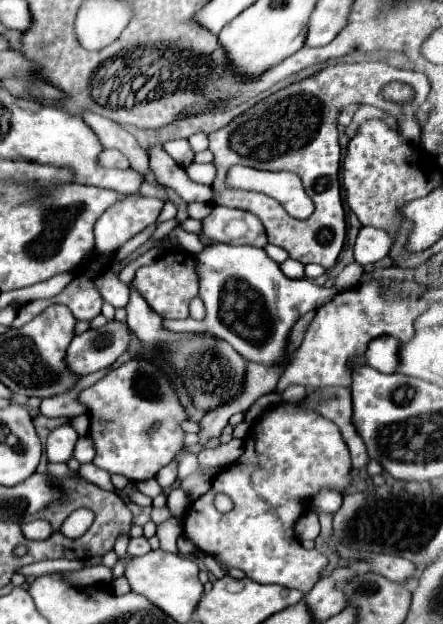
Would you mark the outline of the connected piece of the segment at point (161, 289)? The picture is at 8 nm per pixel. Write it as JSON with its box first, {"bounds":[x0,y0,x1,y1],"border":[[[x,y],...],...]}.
{"bounds":[130,250,198,318],"border":[[[184,250],[166,252],[154,264],[138,268],[130,286],[134,286],[134,290],[138,290],[148,306],[162,318],[188,318],[188,304],[198,294],[196,260]]]}

